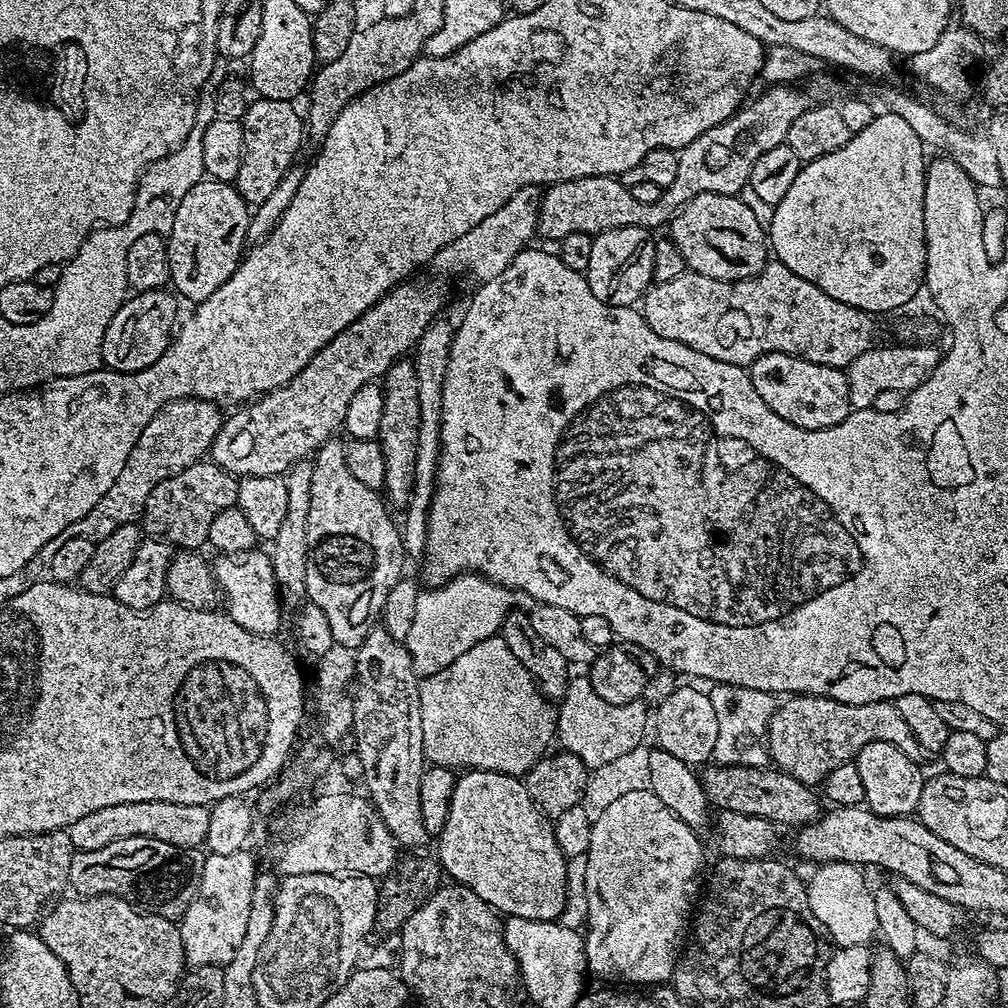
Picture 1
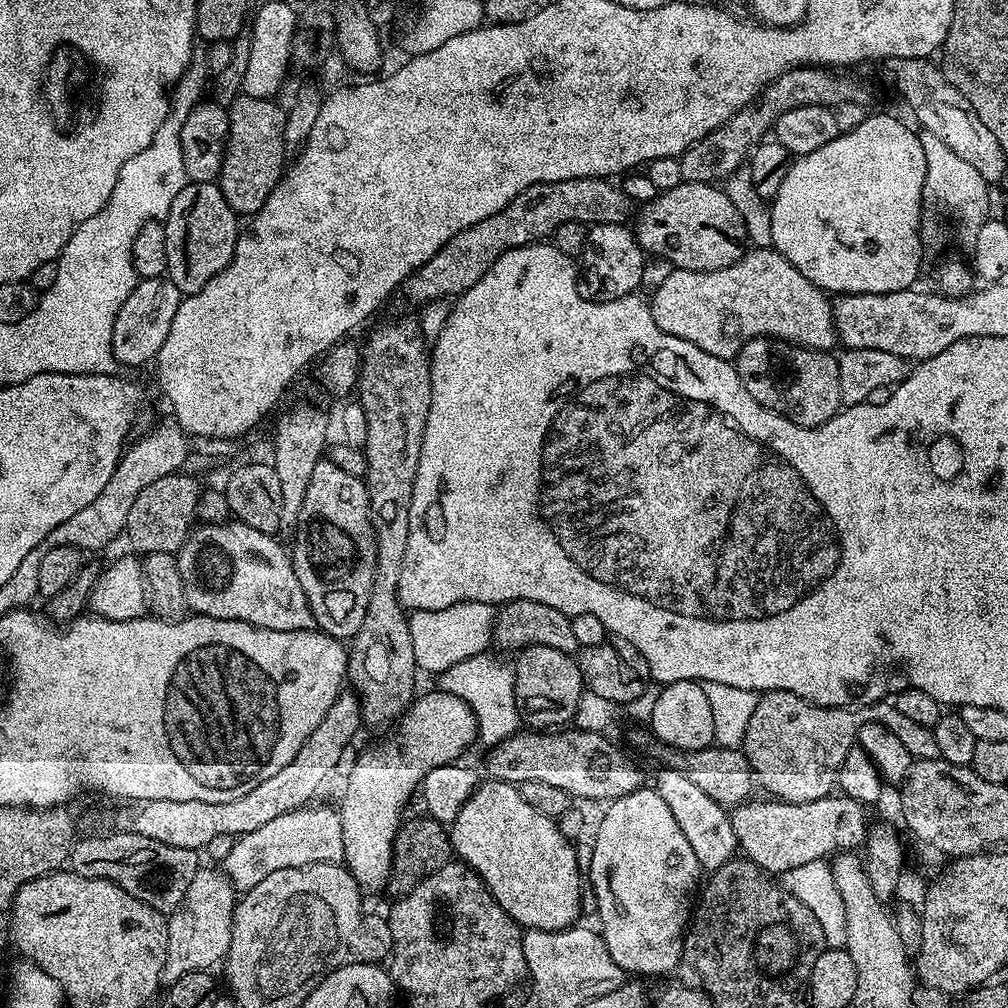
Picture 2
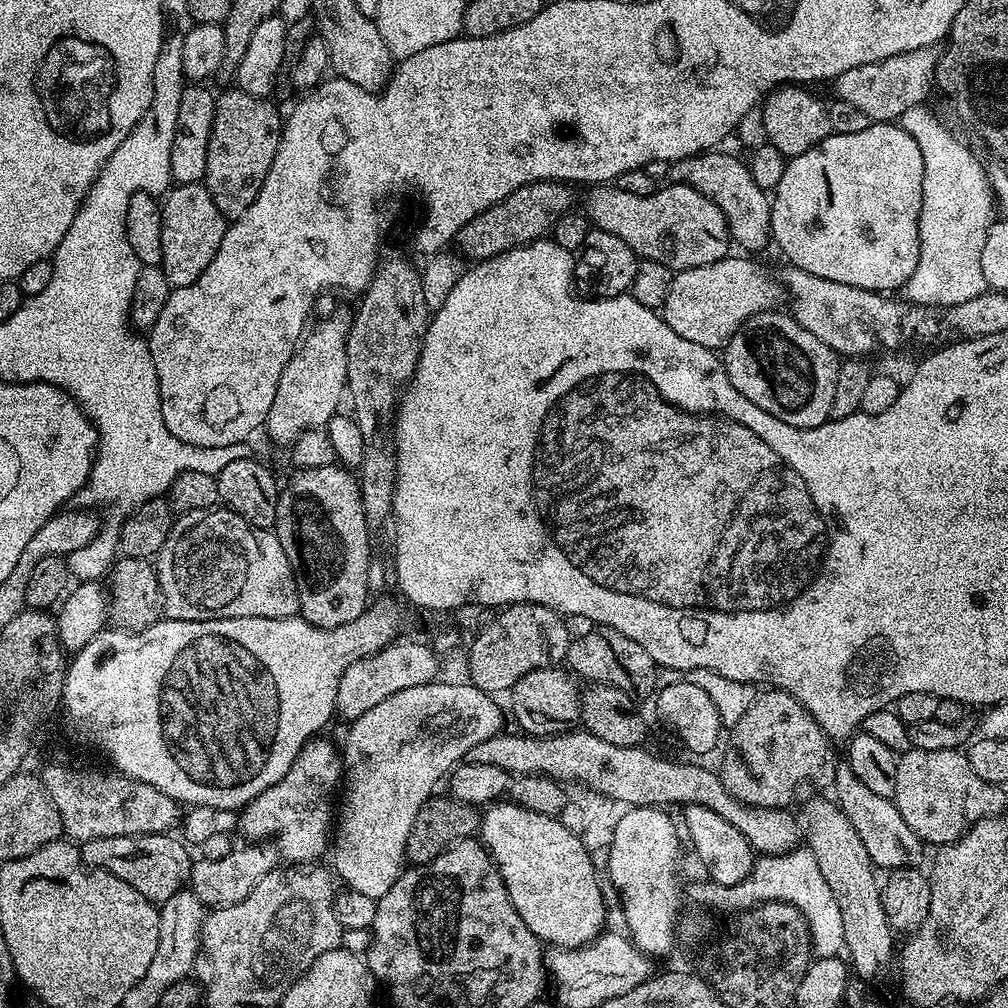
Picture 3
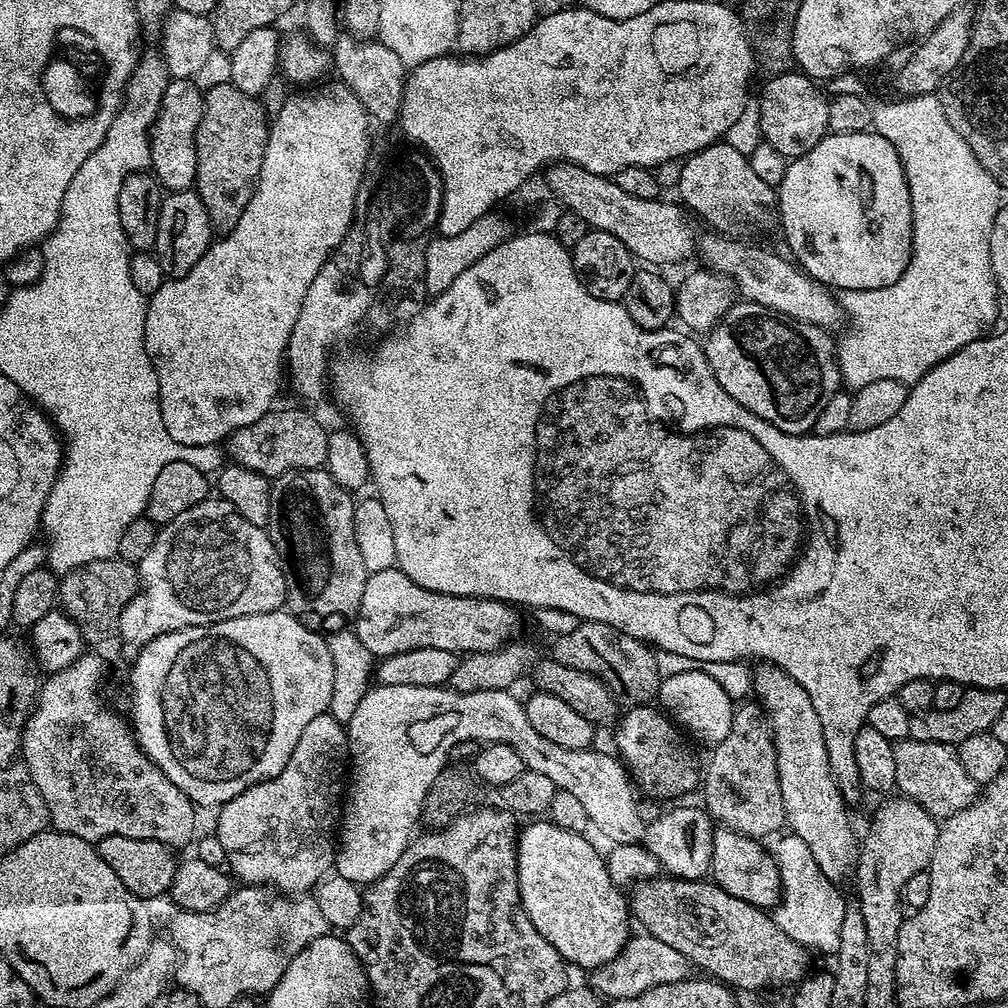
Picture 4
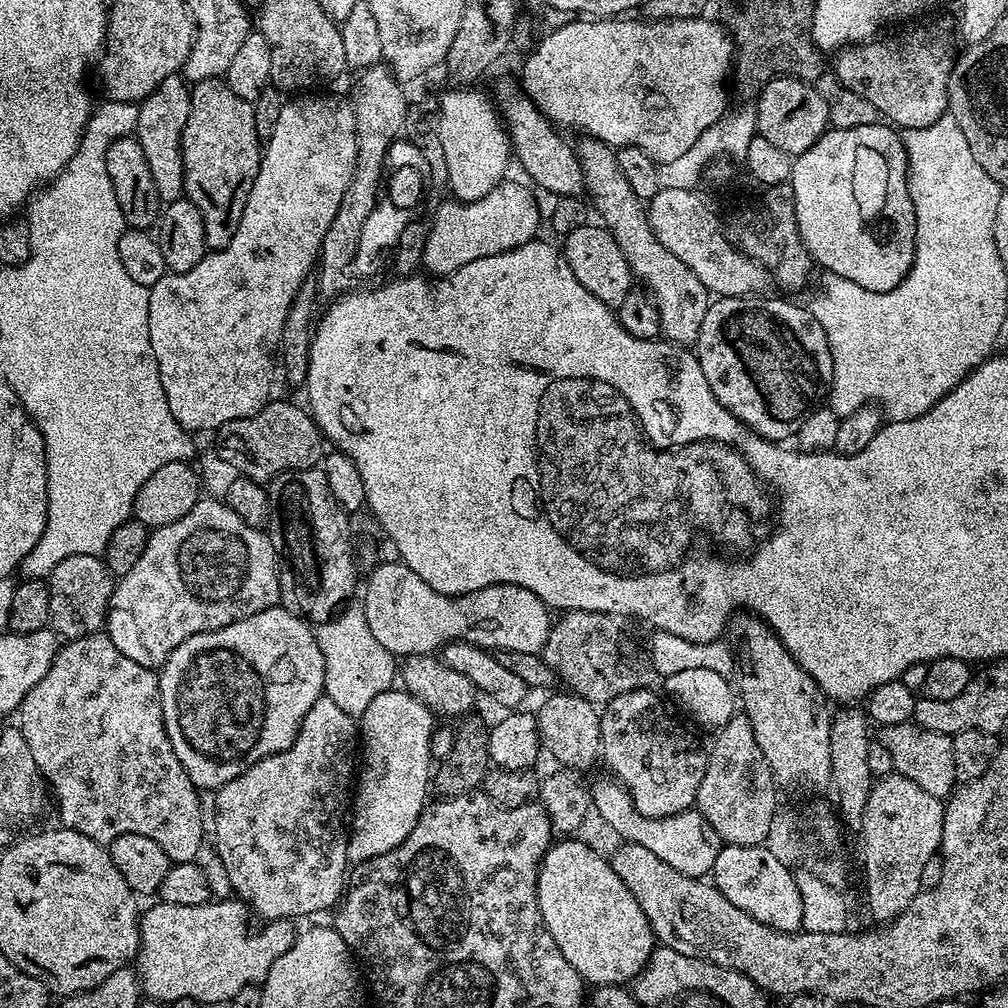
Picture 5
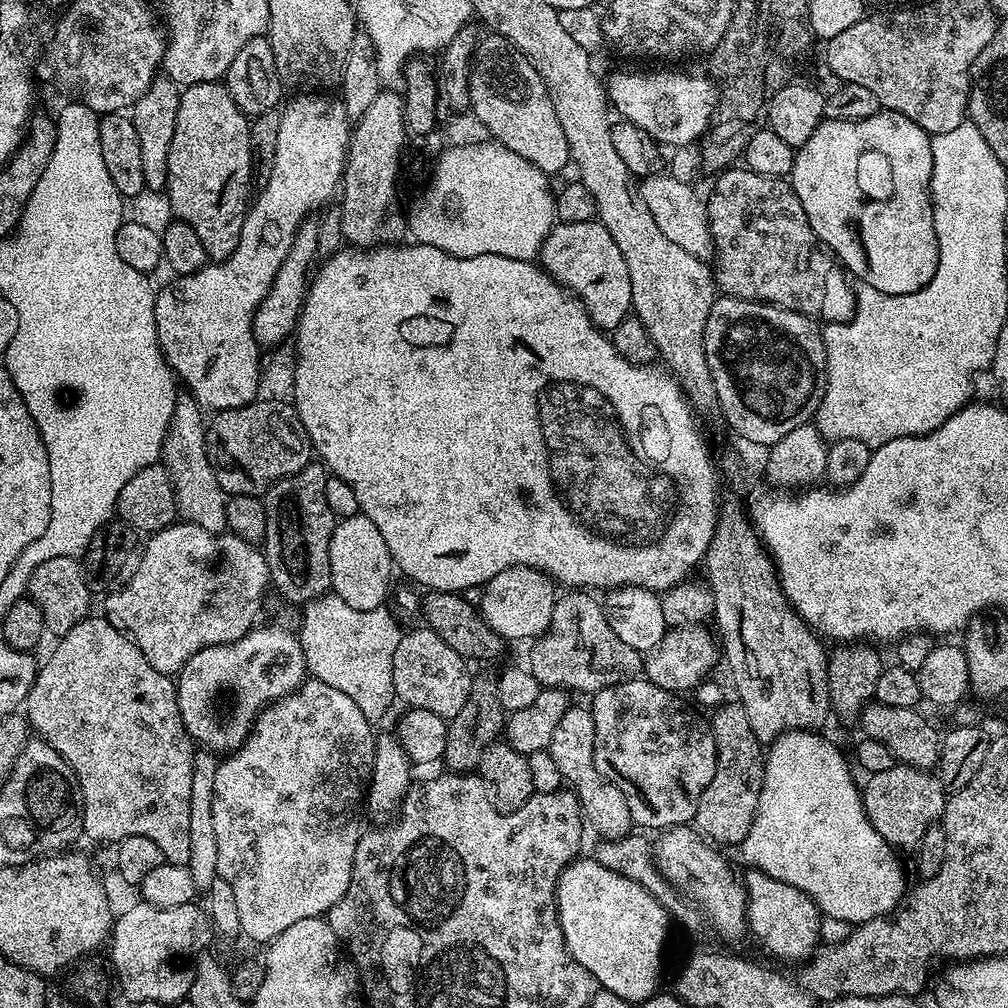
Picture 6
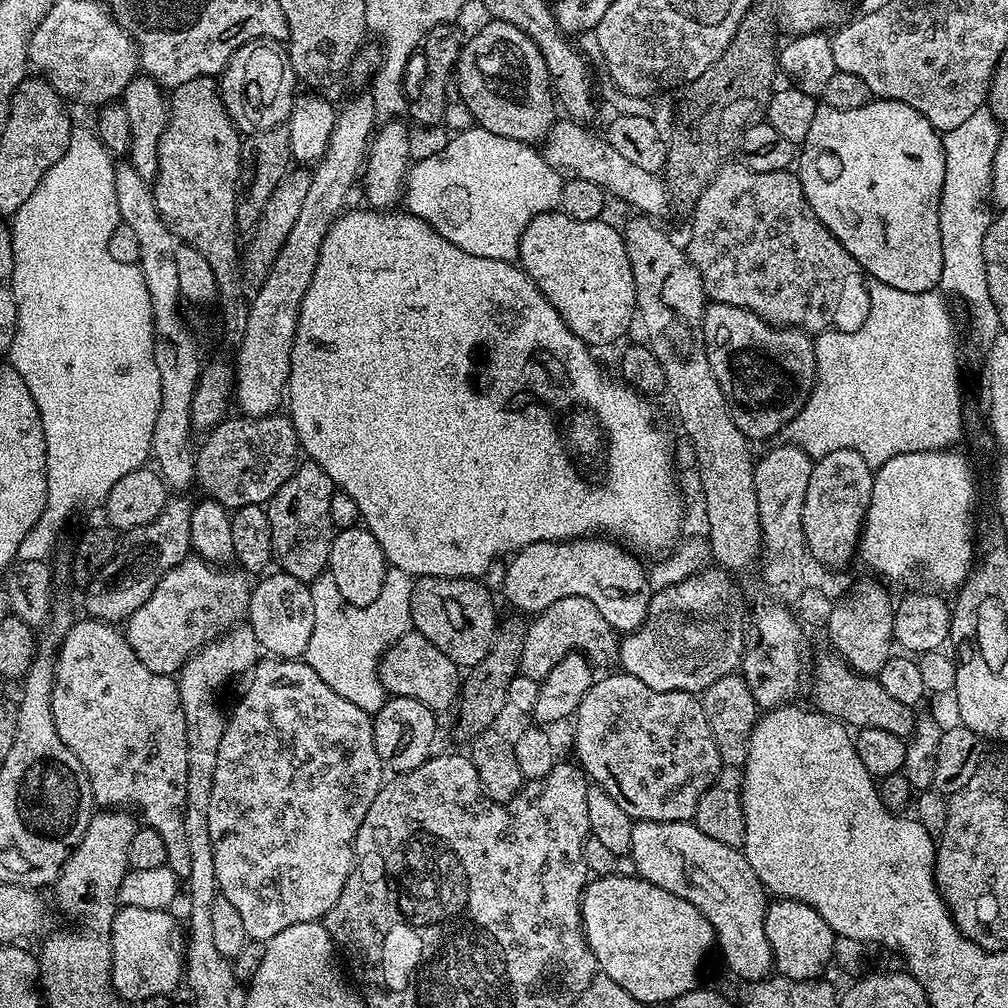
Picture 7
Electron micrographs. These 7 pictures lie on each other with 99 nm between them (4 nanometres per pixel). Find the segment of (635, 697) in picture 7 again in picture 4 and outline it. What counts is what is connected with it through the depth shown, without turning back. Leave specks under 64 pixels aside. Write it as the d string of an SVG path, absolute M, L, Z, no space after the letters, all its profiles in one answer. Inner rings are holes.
M638 704L625 712L628 713L625 716L623 713L615 725L615 751L642 792L644 787L648 796L676 802L684 798L679 796L684 796L695 788L697 791L702 784L702 764L701 761L700 764L696 761L695 754L688 749L689 741L682 735L681 729L656 706Z

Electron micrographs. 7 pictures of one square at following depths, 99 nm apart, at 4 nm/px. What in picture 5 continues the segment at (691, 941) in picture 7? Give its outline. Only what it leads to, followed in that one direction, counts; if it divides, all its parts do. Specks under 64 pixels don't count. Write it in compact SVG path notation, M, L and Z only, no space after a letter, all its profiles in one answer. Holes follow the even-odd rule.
M560 838L549 848L540 864L540 873L536 883L536 901L544 924L550 930L558 950L578 970L578 974L589 985L602 984L627 985L636 979L636 975L648 964L652 957L654 937L652 927L634 894L626 890L622 878L614 874L611 863L604 860L588 844L583 844L578 838Z

